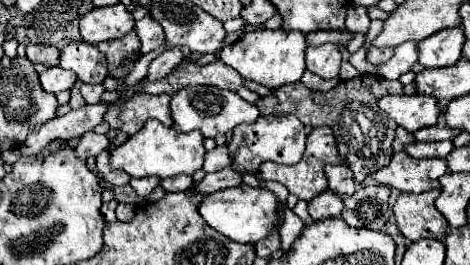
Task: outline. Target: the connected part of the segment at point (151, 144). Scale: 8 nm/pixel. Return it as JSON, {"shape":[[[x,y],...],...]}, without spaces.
{"shape":[[[158,120],[146,122],[142,130],[138,130],[134,136],[130,136],[124,144],[114,148],[110,152],[110,166],[124,170],[130,178],[144,178],[144,176],[176,176],[176,174],[194,174],[196,170],[202,168],[204,162],[204,136],[200,130],[180,134],[174,128],[162,126]]]}

